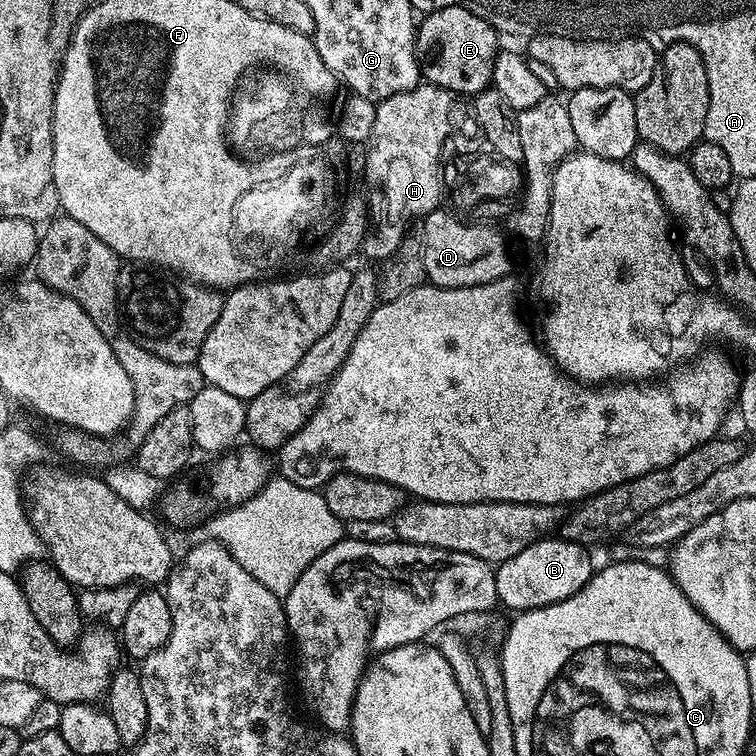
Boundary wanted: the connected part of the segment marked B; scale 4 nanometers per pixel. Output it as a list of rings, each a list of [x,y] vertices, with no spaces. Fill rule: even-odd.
[[[552,538],[534,540],[530,546],[518,550],[514,558],[506,558],[506,562],[495,565],[495,599],[499,603],[501,600],[506,607],[513,608],[513,613],[529,612],[531,608],[545,608],[562,602],[578,594],[578,590],[592,581],[592,556],[585,545],[563,538],[548,539]]]

